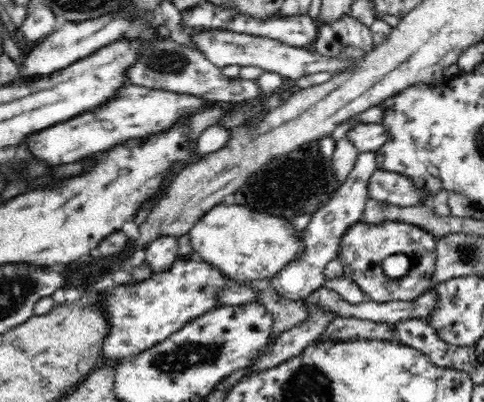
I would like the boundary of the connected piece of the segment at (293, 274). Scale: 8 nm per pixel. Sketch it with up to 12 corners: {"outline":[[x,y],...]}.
{"outline":[[376,150],[353,170],[302,232],[304,253],[270,281],[281,297],[324,286],[341,239],[363,222]]}

